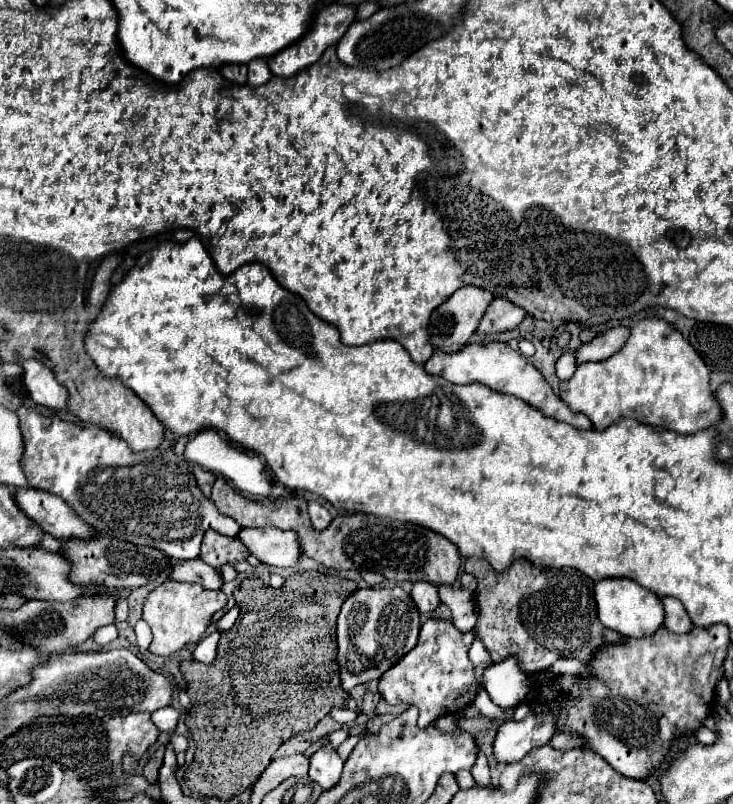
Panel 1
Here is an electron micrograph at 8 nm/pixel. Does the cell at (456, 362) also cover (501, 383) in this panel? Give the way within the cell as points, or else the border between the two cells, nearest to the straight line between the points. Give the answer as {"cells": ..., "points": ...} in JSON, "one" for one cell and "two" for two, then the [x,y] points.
{"cells":"one","points":[[482,368]]}

